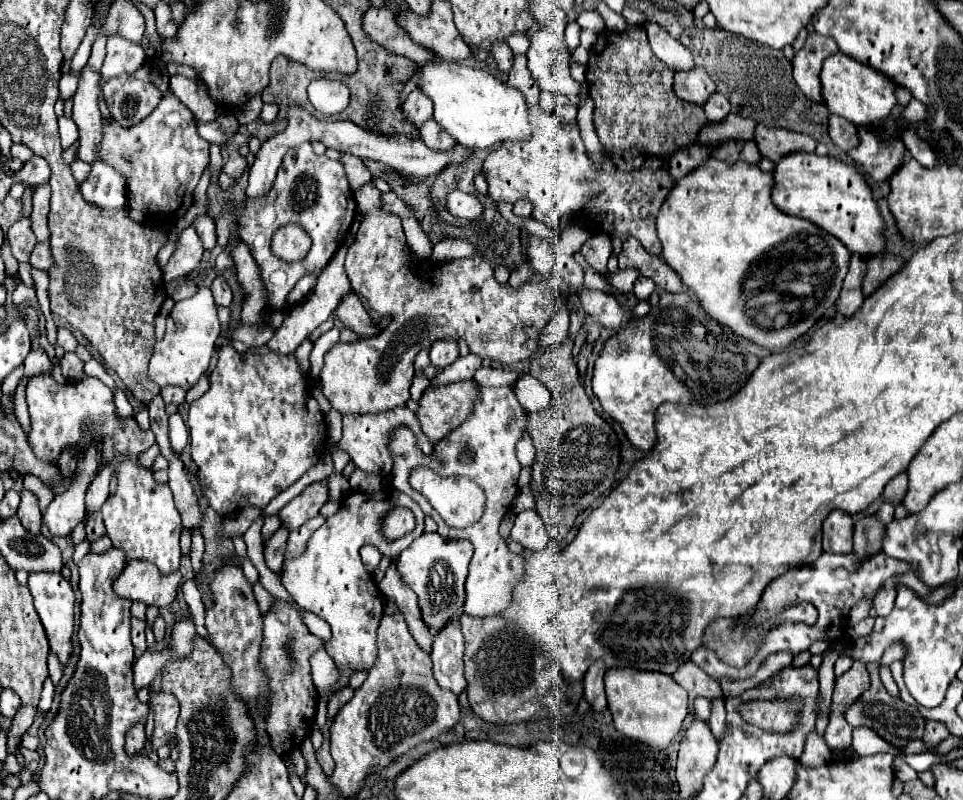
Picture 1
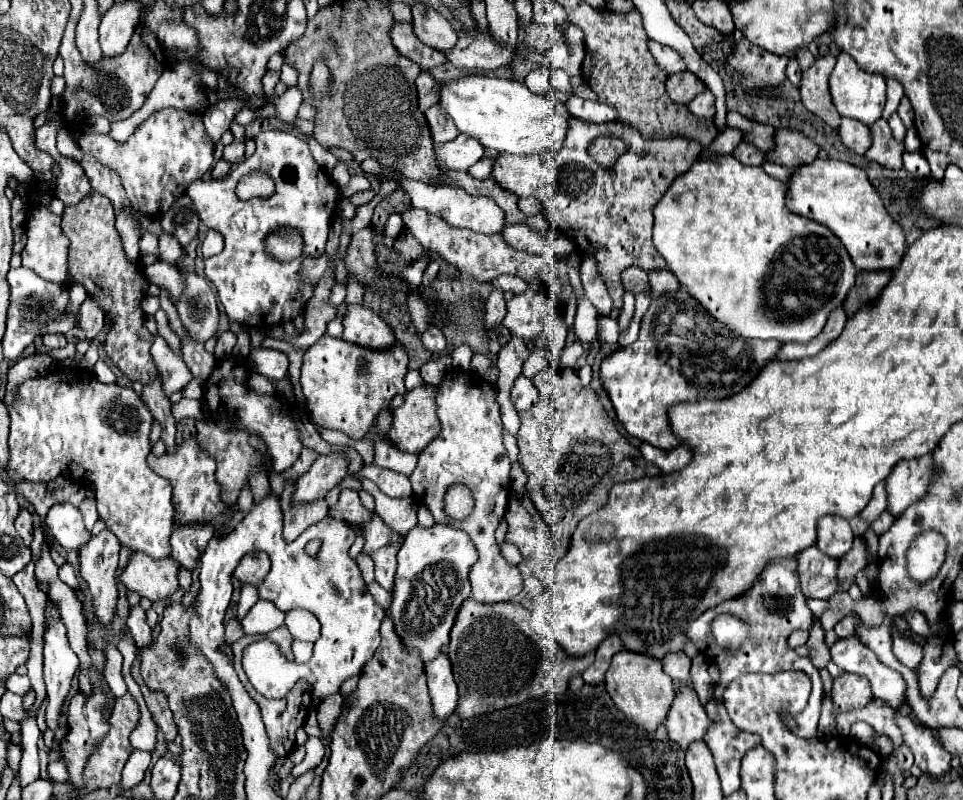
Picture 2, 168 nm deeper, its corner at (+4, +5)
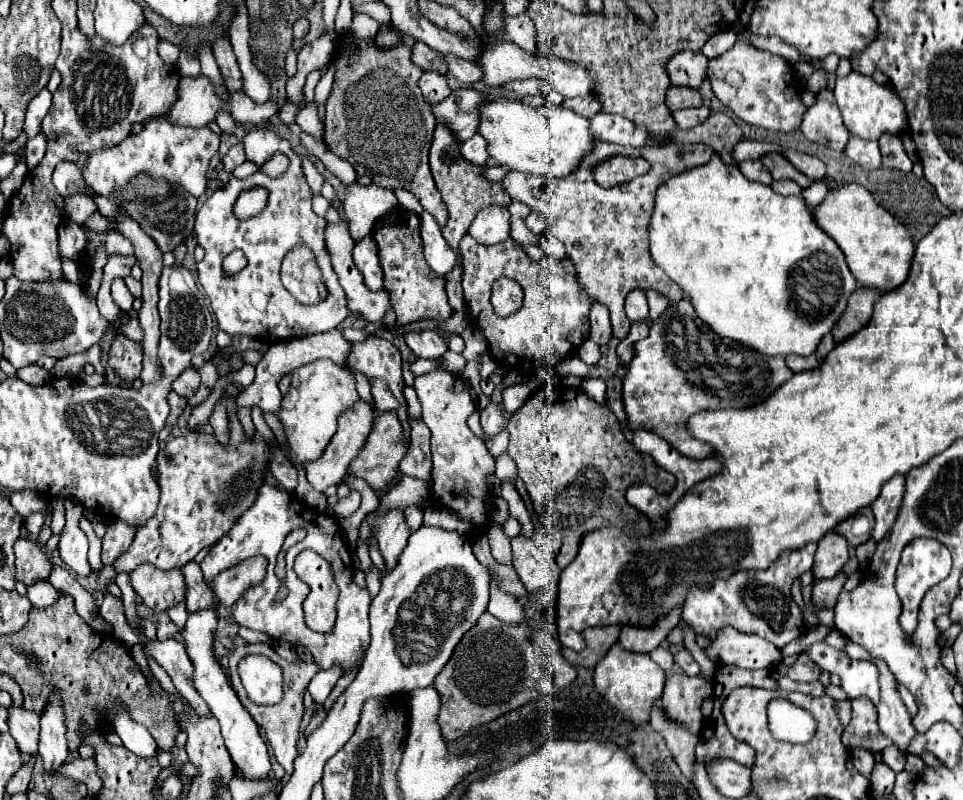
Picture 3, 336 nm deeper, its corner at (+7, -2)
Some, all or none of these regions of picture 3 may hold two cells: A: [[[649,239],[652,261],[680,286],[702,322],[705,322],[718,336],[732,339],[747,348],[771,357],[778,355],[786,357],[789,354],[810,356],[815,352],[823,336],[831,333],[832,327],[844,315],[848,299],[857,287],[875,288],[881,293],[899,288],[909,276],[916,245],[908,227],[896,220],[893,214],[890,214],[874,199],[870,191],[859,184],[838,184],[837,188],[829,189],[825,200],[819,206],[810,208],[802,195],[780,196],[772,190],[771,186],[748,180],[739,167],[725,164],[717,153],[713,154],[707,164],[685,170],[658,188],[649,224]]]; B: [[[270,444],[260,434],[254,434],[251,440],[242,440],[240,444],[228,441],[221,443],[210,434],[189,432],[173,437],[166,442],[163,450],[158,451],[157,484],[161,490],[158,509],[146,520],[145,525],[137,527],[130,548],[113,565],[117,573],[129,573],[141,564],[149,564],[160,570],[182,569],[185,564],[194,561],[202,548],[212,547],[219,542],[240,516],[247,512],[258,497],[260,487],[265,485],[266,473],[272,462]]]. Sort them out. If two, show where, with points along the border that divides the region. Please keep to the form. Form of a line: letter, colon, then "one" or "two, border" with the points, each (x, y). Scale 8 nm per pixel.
A: two, border (811, 208), (817, 224), (839, 247), (847, 268), (859, 285)
B: one

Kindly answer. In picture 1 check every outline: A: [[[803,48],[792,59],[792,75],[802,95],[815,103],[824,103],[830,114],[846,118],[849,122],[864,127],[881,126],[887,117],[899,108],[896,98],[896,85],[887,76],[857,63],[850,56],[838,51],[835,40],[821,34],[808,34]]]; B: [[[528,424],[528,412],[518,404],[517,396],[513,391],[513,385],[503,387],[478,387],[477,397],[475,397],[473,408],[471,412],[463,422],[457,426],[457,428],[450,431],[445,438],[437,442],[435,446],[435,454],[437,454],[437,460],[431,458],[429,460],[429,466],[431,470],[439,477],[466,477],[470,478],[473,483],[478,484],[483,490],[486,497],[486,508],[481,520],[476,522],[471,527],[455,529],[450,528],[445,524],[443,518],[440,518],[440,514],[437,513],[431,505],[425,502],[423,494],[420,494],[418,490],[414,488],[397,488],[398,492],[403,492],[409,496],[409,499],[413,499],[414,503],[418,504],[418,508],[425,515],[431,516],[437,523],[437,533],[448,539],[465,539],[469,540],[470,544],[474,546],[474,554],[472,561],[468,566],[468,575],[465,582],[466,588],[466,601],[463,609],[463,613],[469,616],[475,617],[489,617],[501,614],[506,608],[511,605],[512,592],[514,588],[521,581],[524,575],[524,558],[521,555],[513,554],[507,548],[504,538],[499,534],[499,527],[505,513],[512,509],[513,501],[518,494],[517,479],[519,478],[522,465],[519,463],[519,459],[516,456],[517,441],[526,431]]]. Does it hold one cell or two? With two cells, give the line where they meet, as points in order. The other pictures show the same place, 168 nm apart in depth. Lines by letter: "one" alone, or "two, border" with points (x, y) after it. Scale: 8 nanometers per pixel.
A: two, border (838, 51), (832, 53), (821, 66), (819, 79), (822, 100), (824, 102)
B: one

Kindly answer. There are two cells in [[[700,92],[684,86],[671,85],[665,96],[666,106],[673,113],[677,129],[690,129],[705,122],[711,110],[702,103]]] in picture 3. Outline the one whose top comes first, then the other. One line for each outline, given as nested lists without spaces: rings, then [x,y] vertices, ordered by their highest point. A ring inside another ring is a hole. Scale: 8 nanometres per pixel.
[[[671,85],[665,96],[665,103],[671,113],[685,108],[698,108],[703,105],[700,95],[698,90]]]
[[[702,105],[698,108],[685,108],[673,113],[677,129],[690,129],[705,122],[711,110]]]

